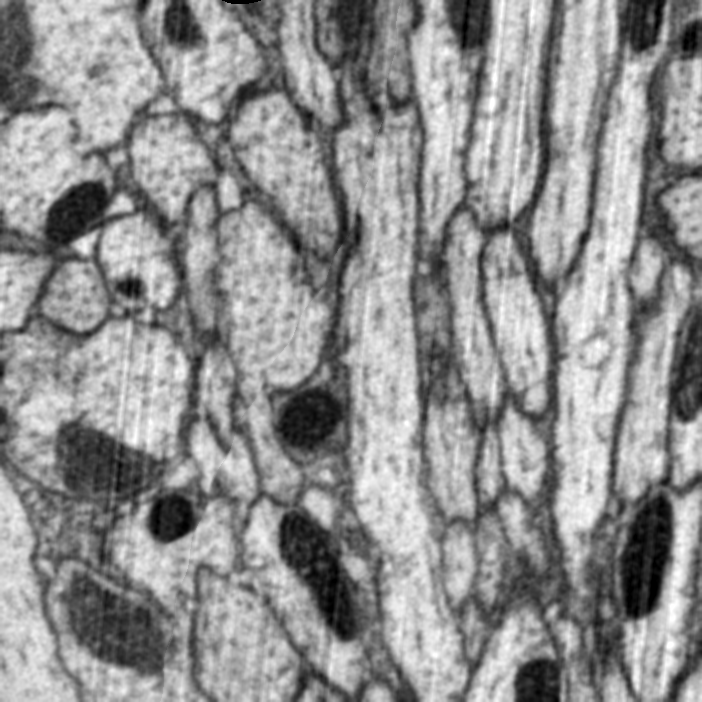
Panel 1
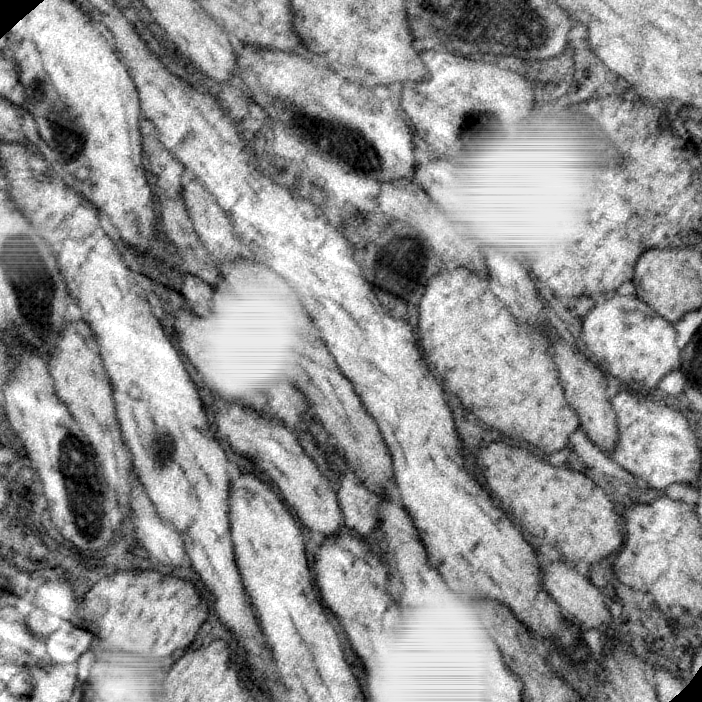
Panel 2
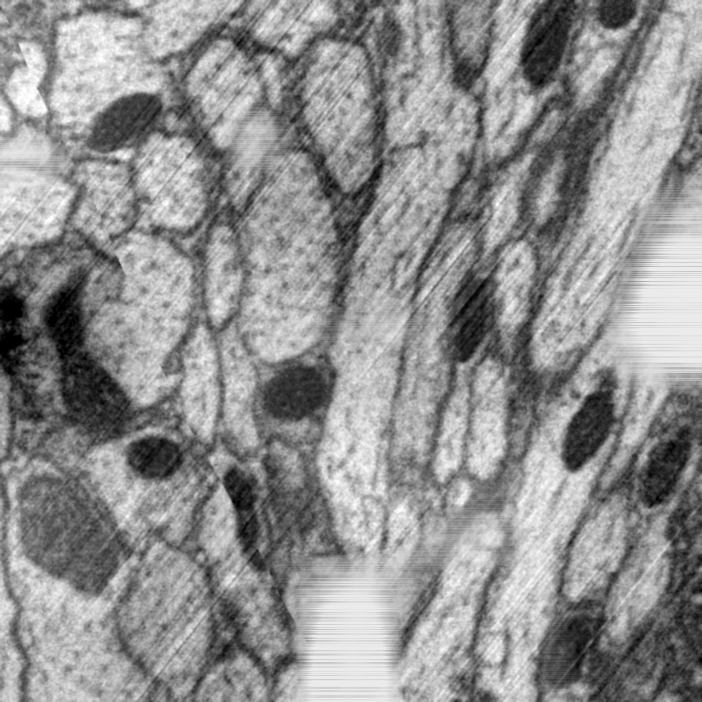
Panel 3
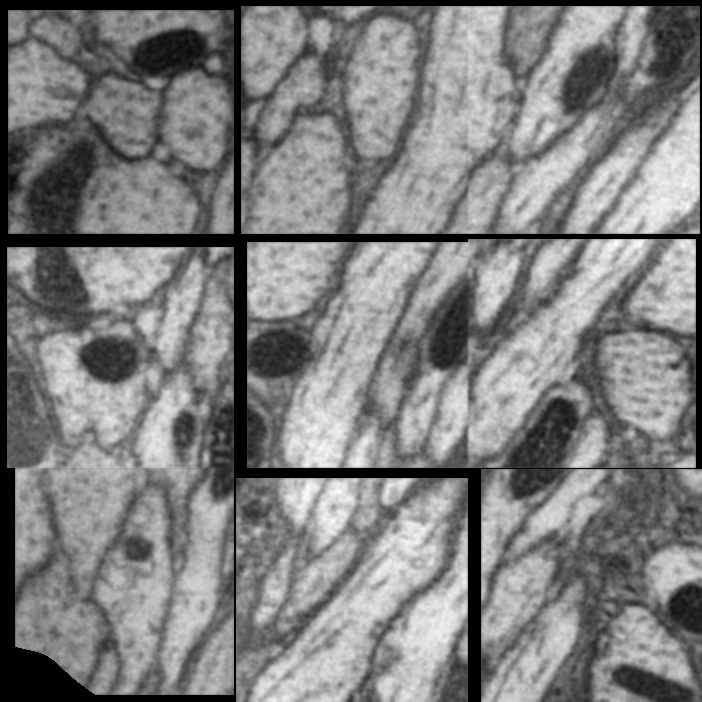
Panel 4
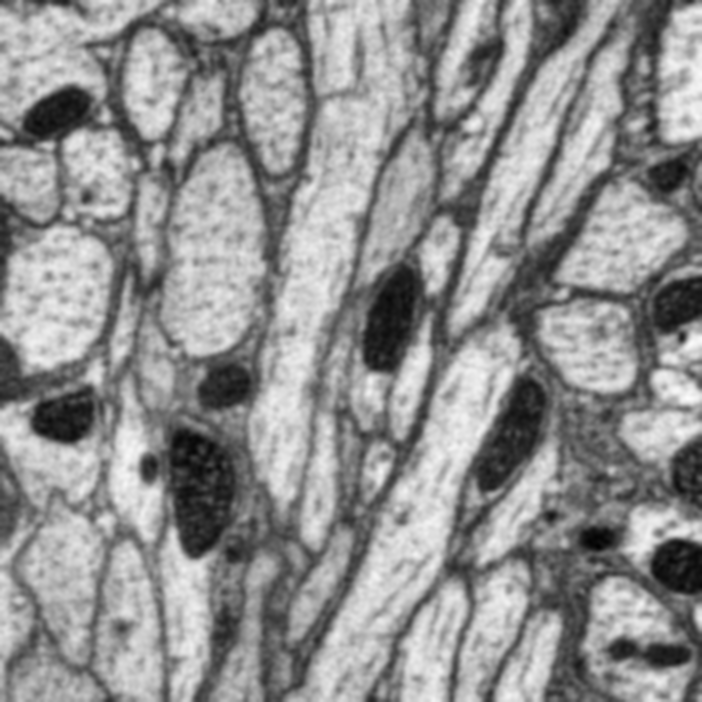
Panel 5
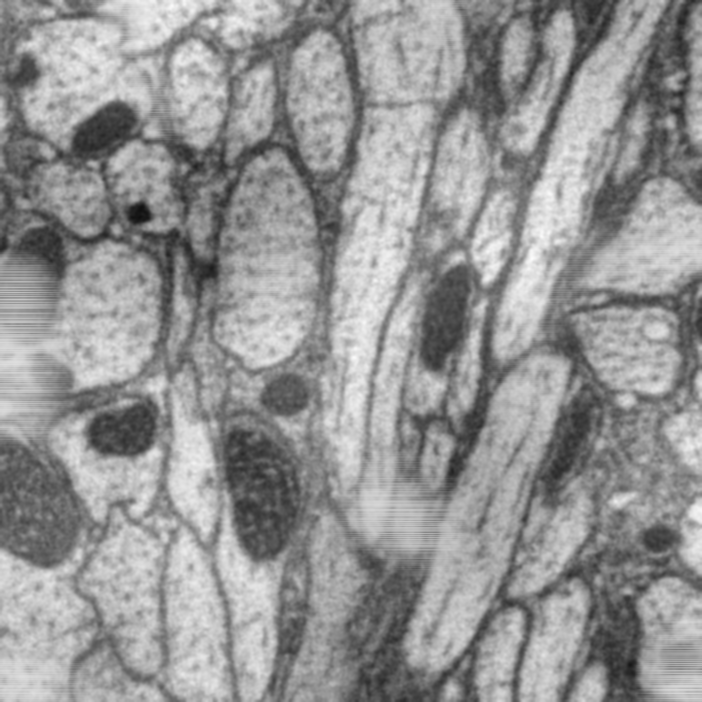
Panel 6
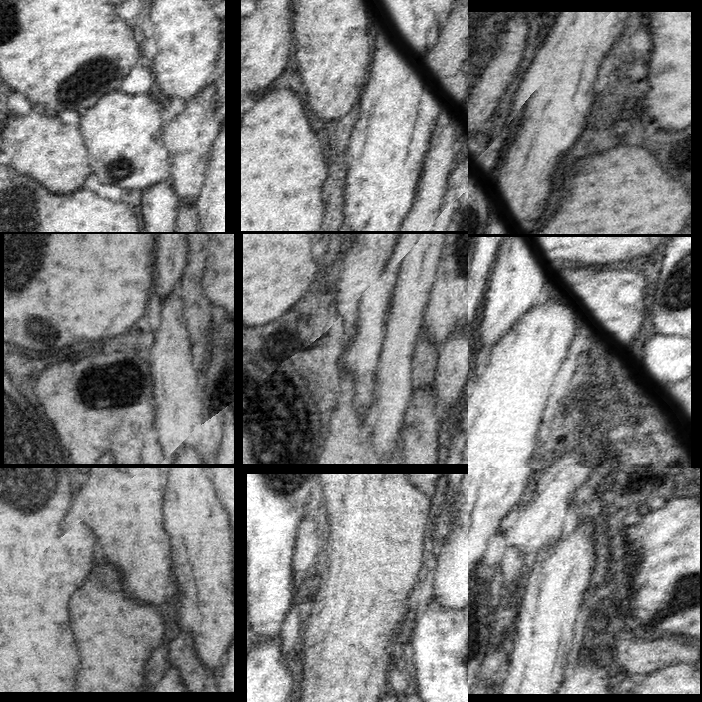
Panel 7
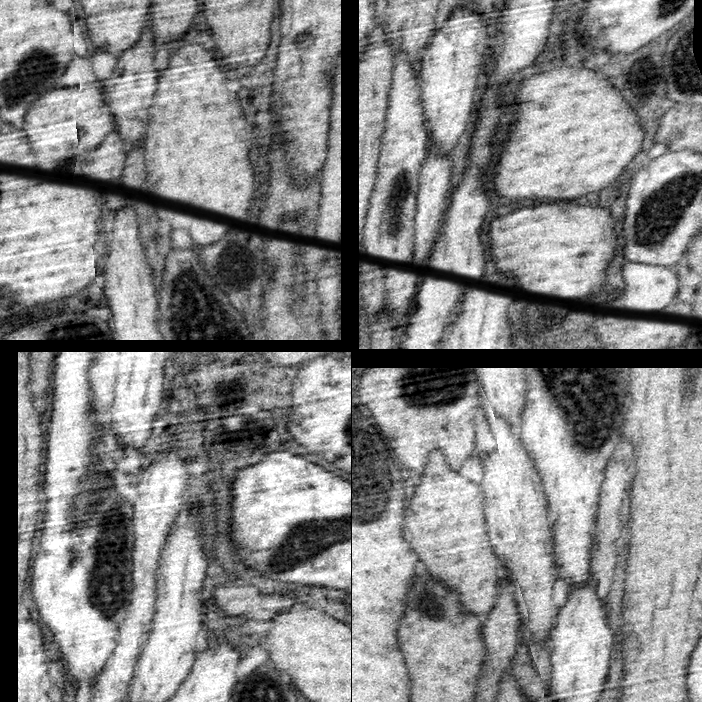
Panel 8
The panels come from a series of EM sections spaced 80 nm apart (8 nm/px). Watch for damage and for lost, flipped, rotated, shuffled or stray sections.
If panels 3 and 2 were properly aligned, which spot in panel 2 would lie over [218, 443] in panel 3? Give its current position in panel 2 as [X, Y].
[423, 184]

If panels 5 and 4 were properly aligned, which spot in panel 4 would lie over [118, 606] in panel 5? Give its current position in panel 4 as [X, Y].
[137, 527]

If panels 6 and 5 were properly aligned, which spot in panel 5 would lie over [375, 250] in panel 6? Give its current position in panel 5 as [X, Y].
[324, 238]

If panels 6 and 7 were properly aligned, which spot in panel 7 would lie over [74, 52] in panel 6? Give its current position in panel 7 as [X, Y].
[55, 9]

